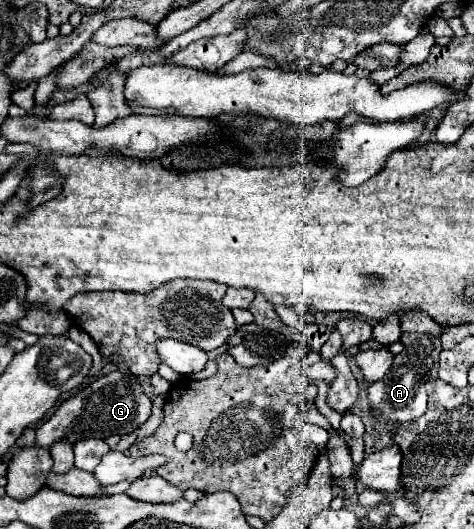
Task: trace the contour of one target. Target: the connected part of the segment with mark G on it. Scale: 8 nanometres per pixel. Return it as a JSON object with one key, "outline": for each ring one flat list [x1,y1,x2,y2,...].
{"outline":[[112,371,96,379,86,389,78,391,70,399,66,399,54,411,54,415,36,429,36,445,50,449,54,443,62,439,74,445,76,441,88,439,88,437,106,439,110,435,128,435,136,431,150,417,150,409,152,409,152,401,142,391,136,377,132,373]]}

